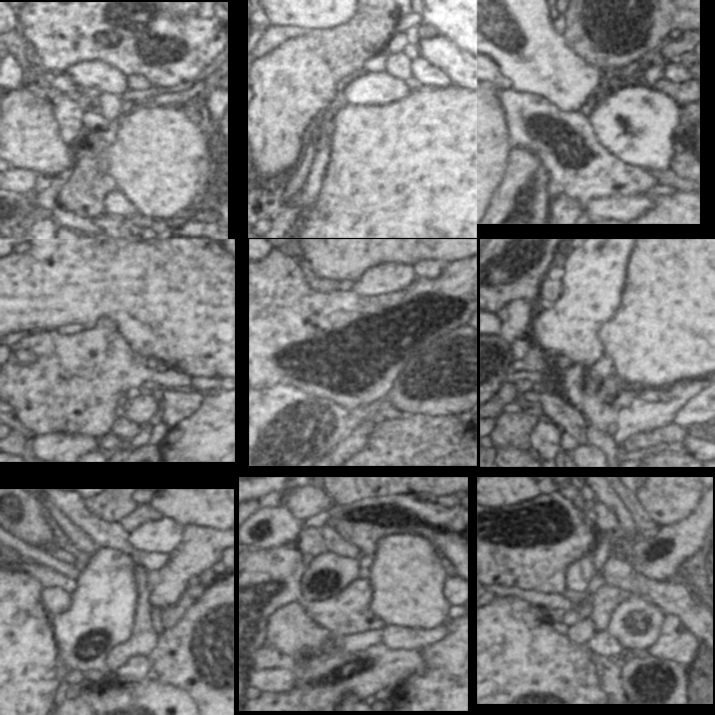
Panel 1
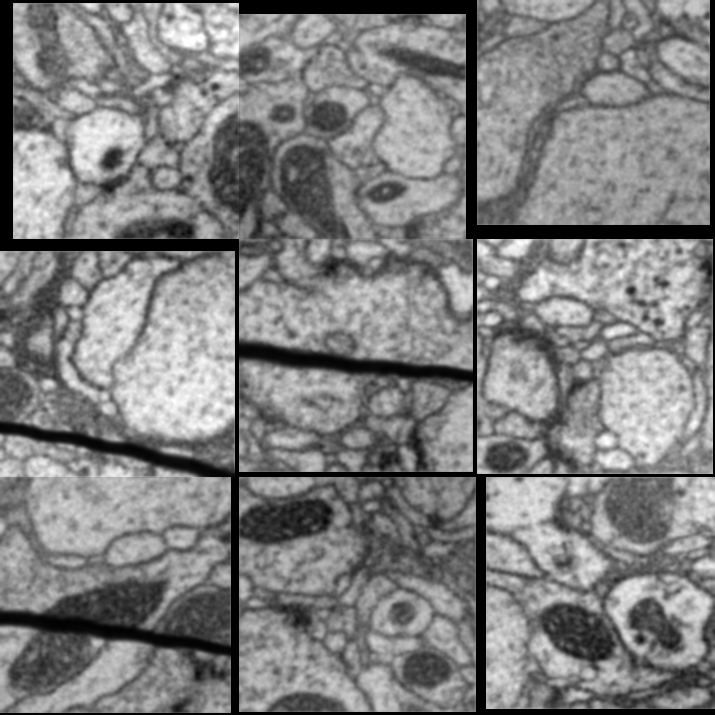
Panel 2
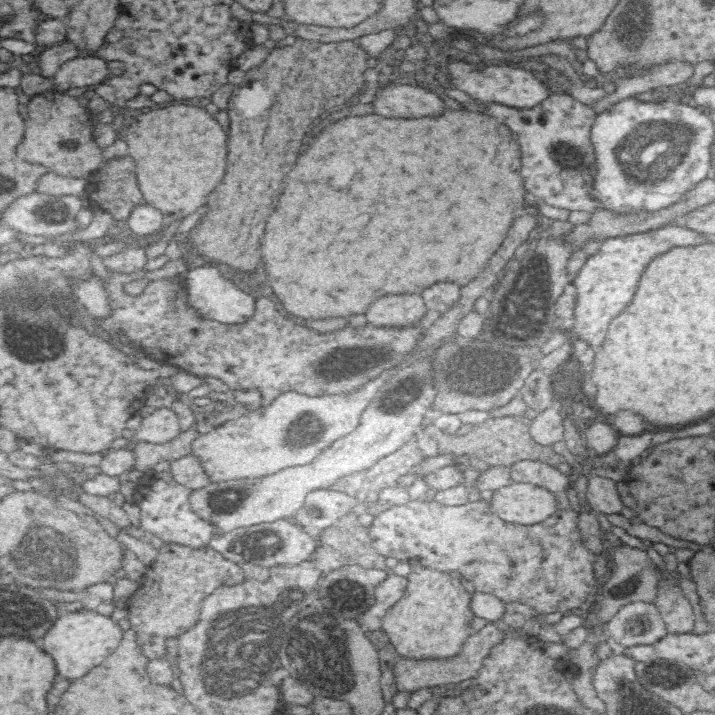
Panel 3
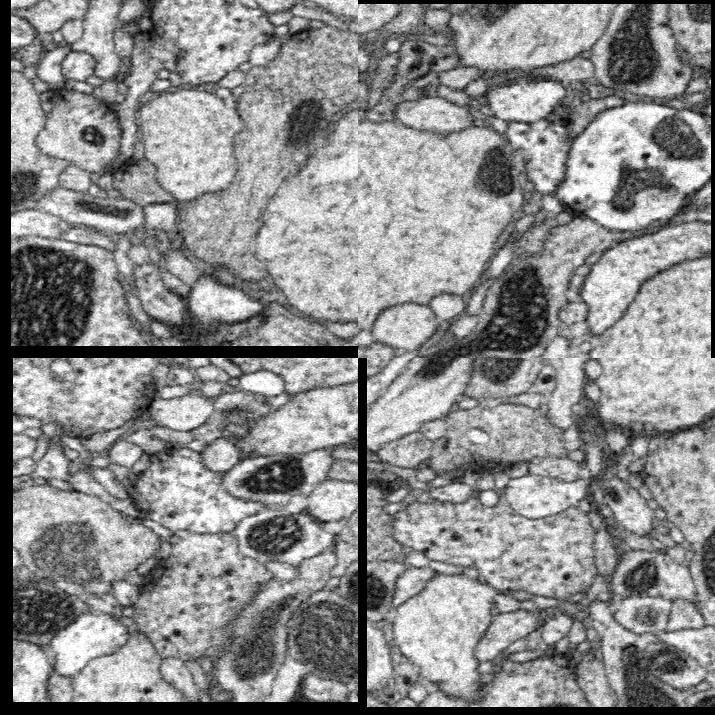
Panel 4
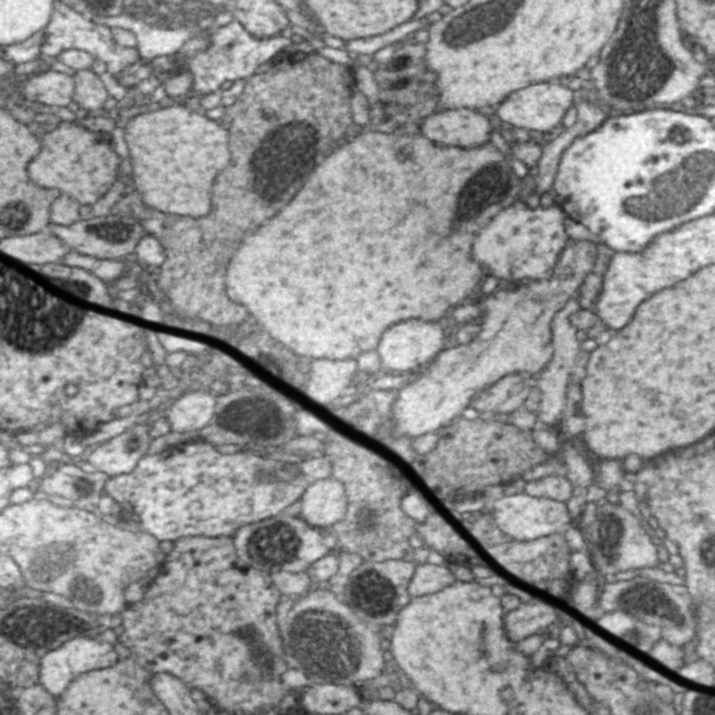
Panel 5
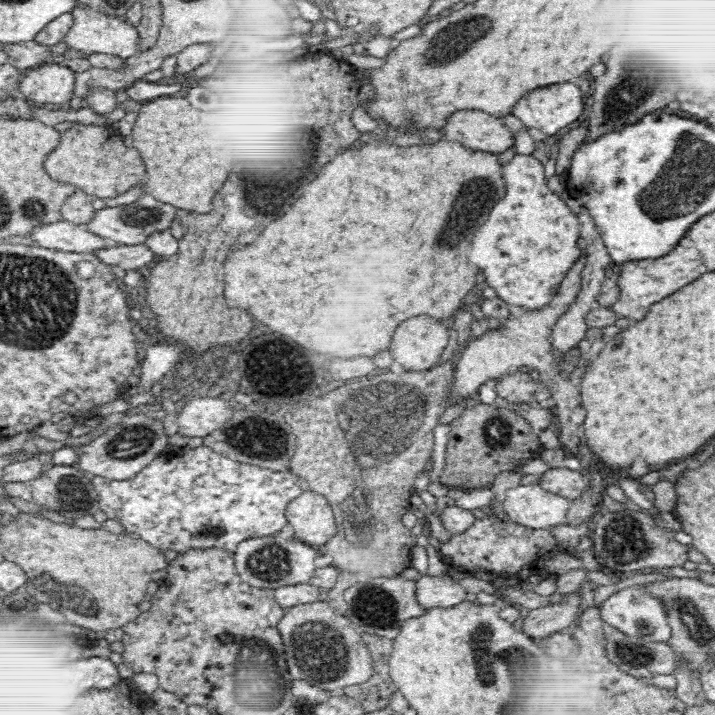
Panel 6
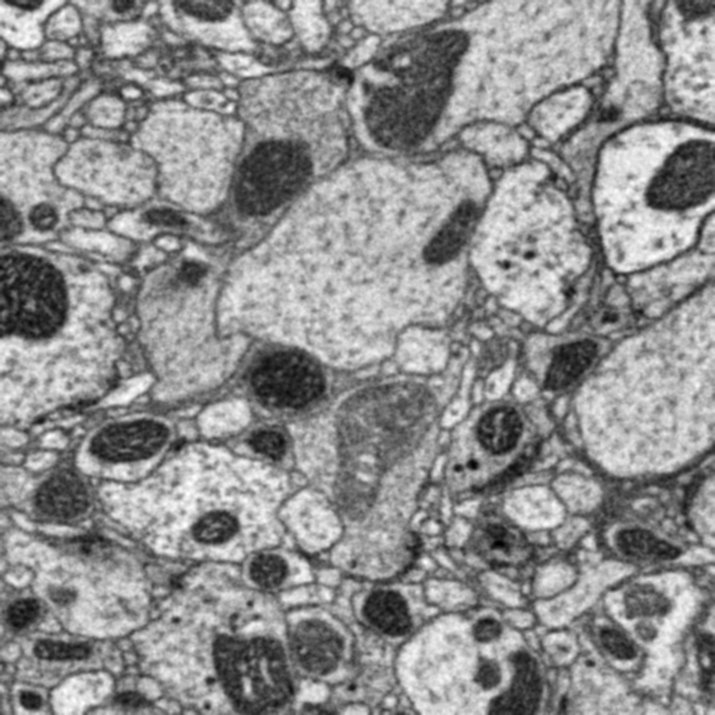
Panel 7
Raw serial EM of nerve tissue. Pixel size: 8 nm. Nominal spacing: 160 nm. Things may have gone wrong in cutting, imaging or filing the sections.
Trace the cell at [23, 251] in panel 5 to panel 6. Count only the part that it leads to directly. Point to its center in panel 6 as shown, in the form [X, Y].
[65, 236]

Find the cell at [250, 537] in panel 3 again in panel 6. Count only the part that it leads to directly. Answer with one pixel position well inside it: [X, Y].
[268, 563]

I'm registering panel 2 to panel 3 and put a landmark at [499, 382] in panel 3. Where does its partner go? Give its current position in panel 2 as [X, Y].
[15, 411]

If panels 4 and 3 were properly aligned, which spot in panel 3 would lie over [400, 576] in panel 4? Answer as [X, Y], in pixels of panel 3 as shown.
[391, 585]

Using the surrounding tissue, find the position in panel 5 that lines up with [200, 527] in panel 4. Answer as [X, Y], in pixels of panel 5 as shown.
[194, 531]

